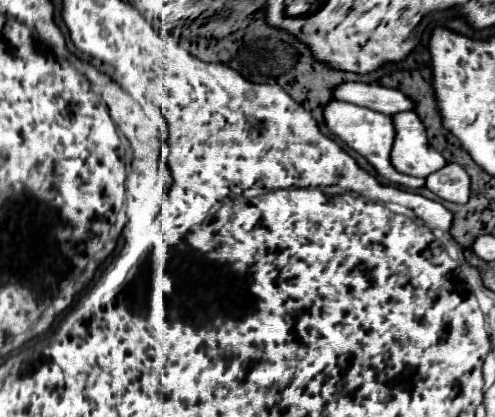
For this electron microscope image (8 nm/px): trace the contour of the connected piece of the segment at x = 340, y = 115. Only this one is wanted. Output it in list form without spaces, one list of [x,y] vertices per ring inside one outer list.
[[[330,100],[324,108],[324,122],[328,126],[328,130],[338,136],[342,142],[346,142],[352,150],[356,150],[360,156],[364,156],[374,168],[376,172],[386,178],[390,184],[396,186],[404,186],[408,190],[416,190],[424,186],[424,178],[414,178],[408,174],[400,174],[392,164],[390,164],[390,150],[392,150],[392,142],[394,142],[394,126],[392,126],[392,118],[356,104],[348,104],[348,102],[338,102],[338,100]]]

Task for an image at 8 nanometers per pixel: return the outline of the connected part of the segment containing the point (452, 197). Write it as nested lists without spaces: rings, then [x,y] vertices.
[[[446,164],[426,178],[426,188],[438,198],[464,204],[470,198],[470,178],[460,164]]]

